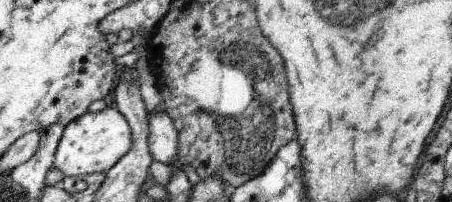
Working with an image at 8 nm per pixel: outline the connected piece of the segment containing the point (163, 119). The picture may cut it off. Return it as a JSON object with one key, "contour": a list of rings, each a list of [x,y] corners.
{"contour":[[[164,110],[148,114],[148,147],[153,161],[177,164],[178,134],[171,117]]]}

